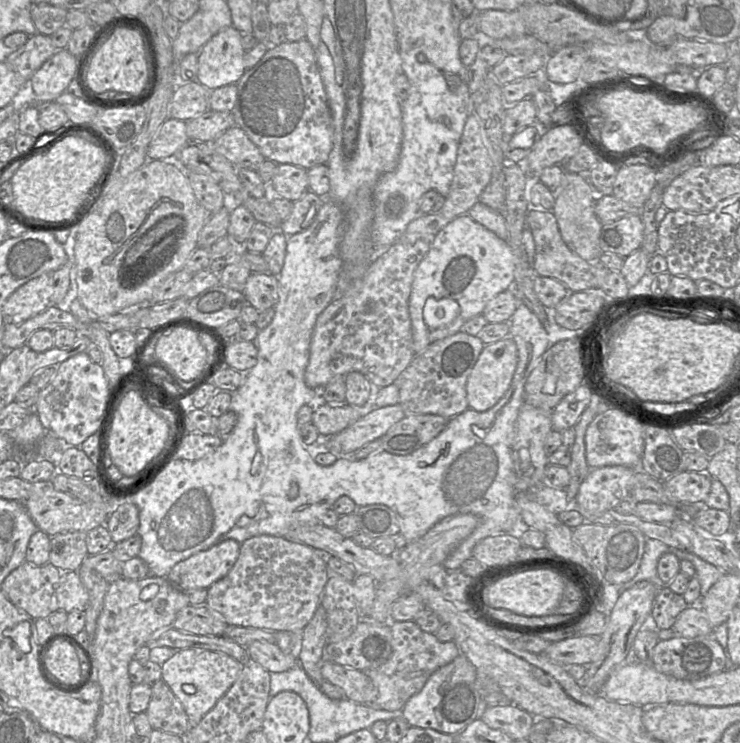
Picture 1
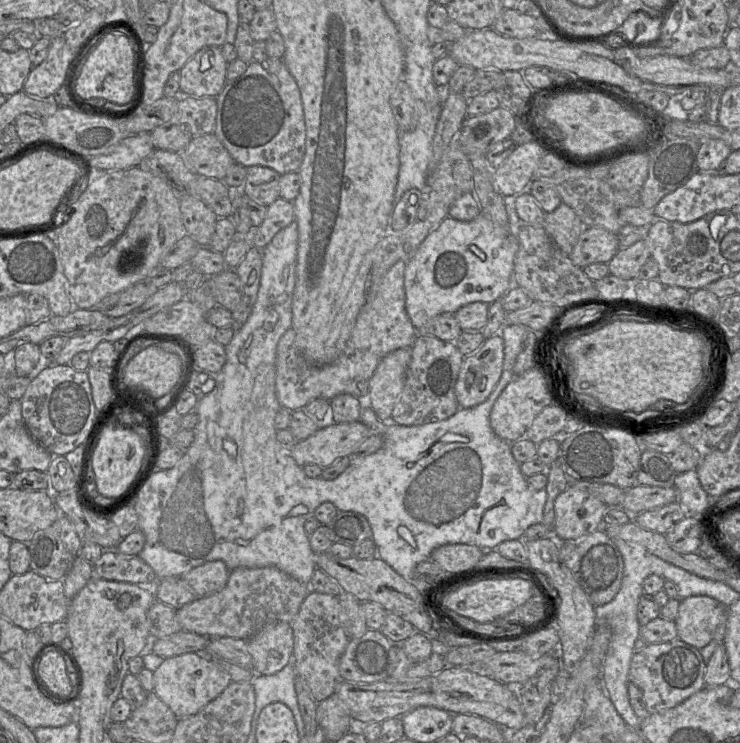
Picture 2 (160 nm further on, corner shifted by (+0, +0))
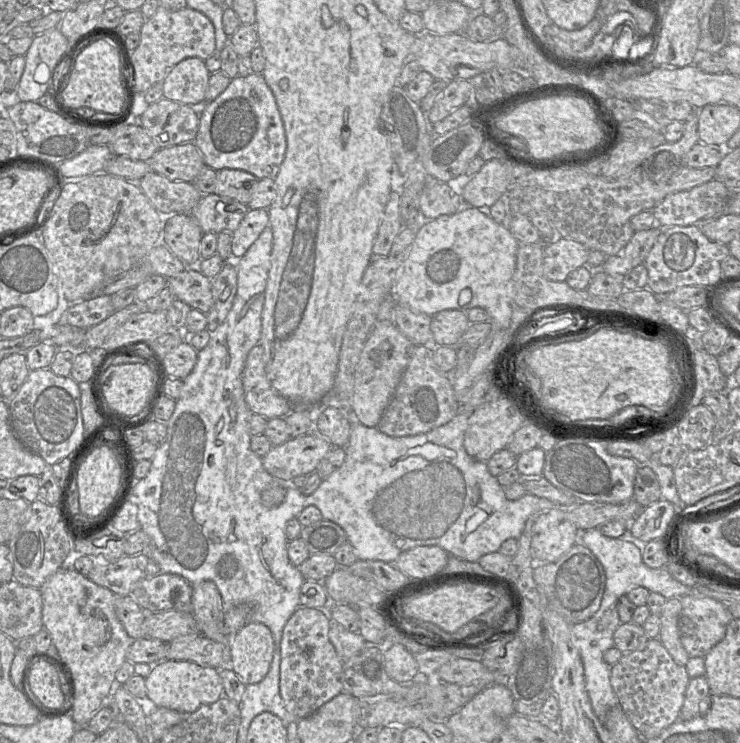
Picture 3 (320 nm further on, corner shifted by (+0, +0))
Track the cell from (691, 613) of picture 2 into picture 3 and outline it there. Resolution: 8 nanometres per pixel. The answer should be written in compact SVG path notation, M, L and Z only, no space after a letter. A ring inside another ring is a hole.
M681 598L667 599L662 613L659 640L678 665L685 665L689 656L682 646L679 631L679 616L682 611Z

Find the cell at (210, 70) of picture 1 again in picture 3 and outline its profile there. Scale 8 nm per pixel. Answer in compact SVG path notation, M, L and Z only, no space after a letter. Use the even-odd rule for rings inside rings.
M186 58L174 66L162 81L164 98L193 108L201 107L207 104L205 96L210 75L205 60Z

